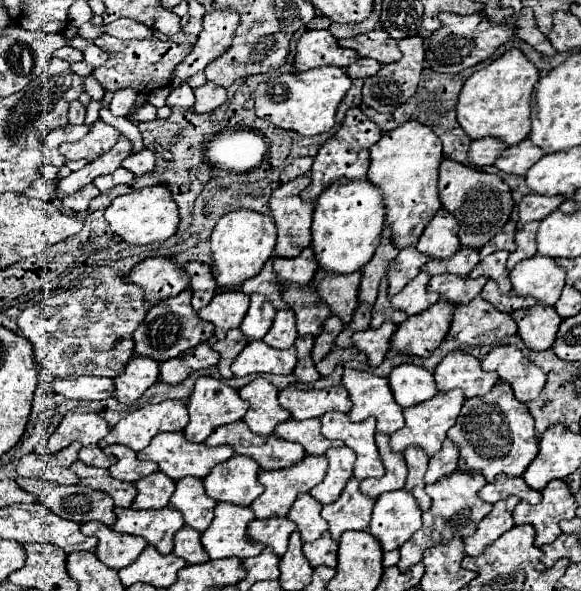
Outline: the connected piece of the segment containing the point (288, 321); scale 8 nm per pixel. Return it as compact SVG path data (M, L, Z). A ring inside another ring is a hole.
M281 310L275 314L275 320L273 320L269 332L265 334L263 342L269 344L271 348L287 350L295 344L297 336L299 334L295 330L295 314L291 310Z

